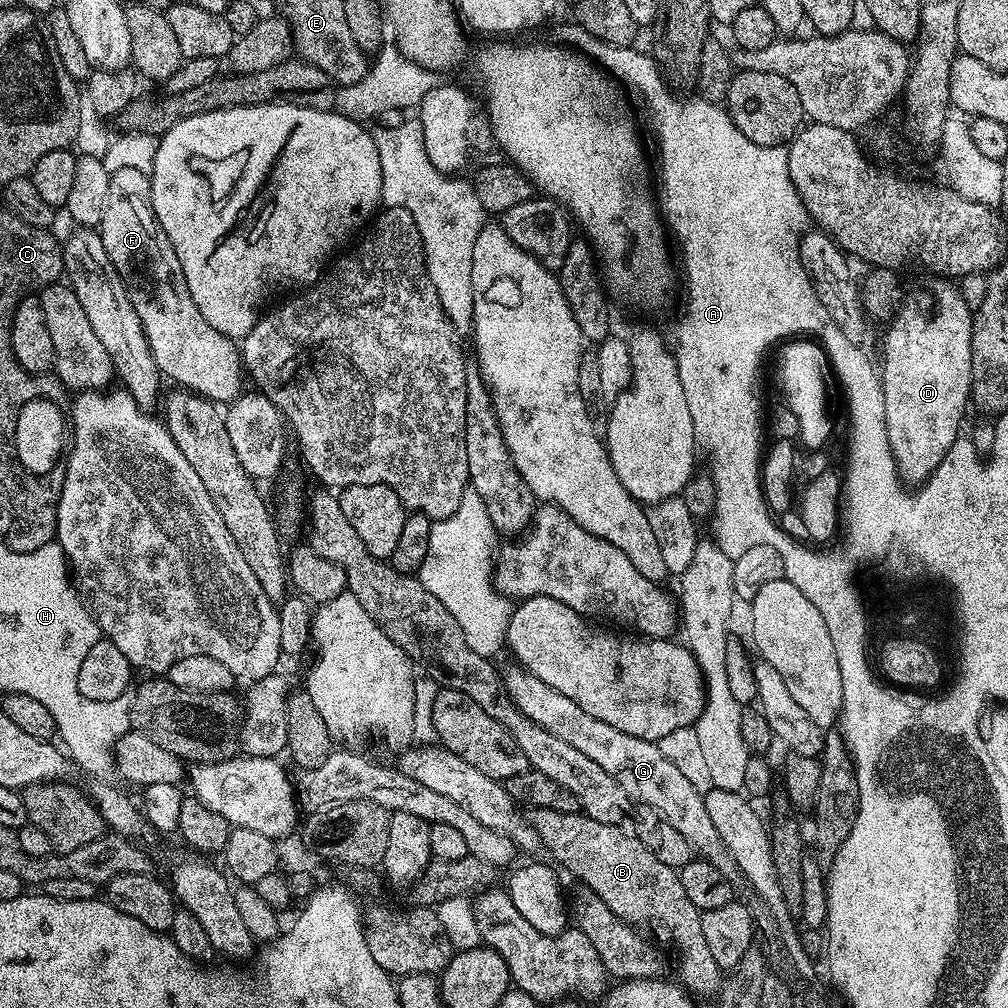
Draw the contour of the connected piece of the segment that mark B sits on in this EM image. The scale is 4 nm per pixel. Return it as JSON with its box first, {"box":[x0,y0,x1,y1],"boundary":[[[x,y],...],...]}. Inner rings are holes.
{"box":[526,808,722,997],"boundary":[[[533,808],[527,813],[526,819],[537,831],[543,851],[548,851],[570,875],[582,880],[584,886],[602,902],[606,902],[608,909],[621,922],[628,926],[633,924],[636,928],[649,928],[660,940],[672,940],[676,947],[676,972],[680,975],[678,980],[689,993],[700,997],[719,989],[722,976],[710,954],[710,946],[706,946],[706,938],[702,938],[701,911],[694,906],[694,902],[690,902],[690,898],[686,898],[686,890],[682,890],[677,869],[660,862],[638,838],[623,833],[618,826],[596,822],[582,811],[559,812],[549,808]]]}

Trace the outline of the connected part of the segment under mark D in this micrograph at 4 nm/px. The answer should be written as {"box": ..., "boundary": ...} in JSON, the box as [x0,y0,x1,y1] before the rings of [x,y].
{"box":[879,278,973,486],"boundary":[[[936,278],[929,288],[916,288],[908,297],[899,301],[898,307],[895,309],[893,319],[887,325],[888,333],[884,336],[884,368],[879,369],[880,388],[884,392],[884,417],[886,418],[886,438],[890,442],[890,450],[892,457],[896,463],[896,468],[900,471],[900,478],[908,486],[919,486],[932,475],[938,465],[942,462],[942,458],[946,458],[948,451],[957,443],[956,435],[960,432],[960,423],[964,420],[964,411],[970,408],[971,394],[971,328],[973,309],[968,308],[968,304],[964,301],[964,296],[956,288],[951,288],[949,281],[944,278]]]}

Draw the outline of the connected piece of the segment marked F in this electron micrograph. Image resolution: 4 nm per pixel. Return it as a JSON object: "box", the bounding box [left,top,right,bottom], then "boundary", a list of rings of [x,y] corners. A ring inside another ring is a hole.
{"box":[98,167,241,406],"boundary":[[[123,167],[110,173],[106,210],[102,210],[98,231],[110,262],[126,286],[126,294],[134,306],[134,314],[138,314],[144,327],[148,349],[154,356],[161,377],[168,379],[169,376],[176,383],[173,385],[196,392],[220,406],[227,405],[241,395],[241,349],[229,336],[218,334],[218,330],[214,330],[214,326],[210,326],[206,318],[202,318],[198,306],[194,306],[194,298],[190,298],[190,286],[186,286],[186,274],[182,274],[182,262],[178,262],[178,254],[174,254],[174,246],[170,238],[166,238],[152,209],[152,181],[145,169]]]}

